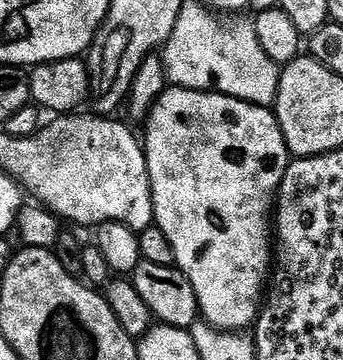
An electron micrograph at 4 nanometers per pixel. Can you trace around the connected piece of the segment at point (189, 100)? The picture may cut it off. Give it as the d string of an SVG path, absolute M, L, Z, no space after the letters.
M168 87L155 101L151 114L145 120L147 134L142 134L141 144L143 154L147 156L147 170L151 180L151 194L153 195L153 207L155 208L154 224L164 232L169 241L173 255L174 264L193 283L193 291L197 291L199 300L199 312L202 320L210 323L215 329L228 331L247 331L254 326L260 312L259 296L263 293L263 284L268 284L269 274L273 269L273 253L271 257L271 237L273 241L273 229L271 233L271 213L273 217L273 206L277 201L279 185L289 164L287 144L283 138L283 132L279 121L275 118L270 108L261 105L251 105L236 97L226 97L223 93L212 93L202 89L180 89Z

